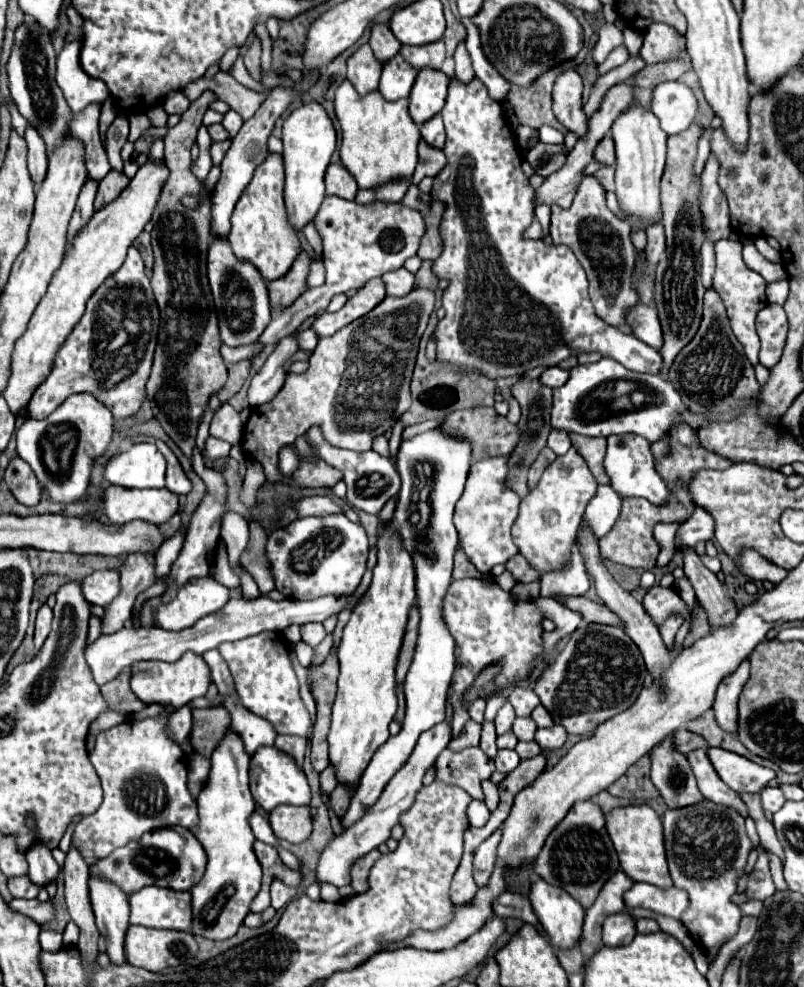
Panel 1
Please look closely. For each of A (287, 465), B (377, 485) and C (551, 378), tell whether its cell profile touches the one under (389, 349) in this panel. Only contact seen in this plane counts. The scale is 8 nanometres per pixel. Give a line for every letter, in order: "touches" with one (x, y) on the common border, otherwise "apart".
A: touches (277, 459)
B: touches (332, 443)
C: apart

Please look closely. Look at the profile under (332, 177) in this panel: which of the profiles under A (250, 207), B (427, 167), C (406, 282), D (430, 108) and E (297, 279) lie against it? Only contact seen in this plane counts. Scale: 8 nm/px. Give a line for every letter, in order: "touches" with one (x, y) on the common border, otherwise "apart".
A: apart
B: apart
C: apart
D: apart
E: apart

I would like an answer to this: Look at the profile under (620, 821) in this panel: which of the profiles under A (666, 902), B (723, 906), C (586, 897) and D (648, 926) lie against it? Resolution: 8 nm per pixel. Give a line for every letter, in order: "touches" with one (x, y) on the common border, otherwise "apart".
A: touches (653, 885)
B: touches (665, 851)
C: touches (612, 842)
D: apart

